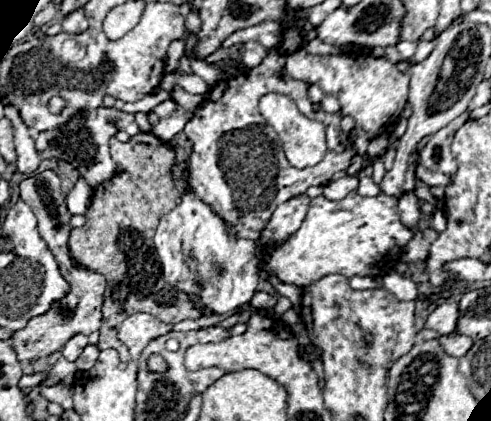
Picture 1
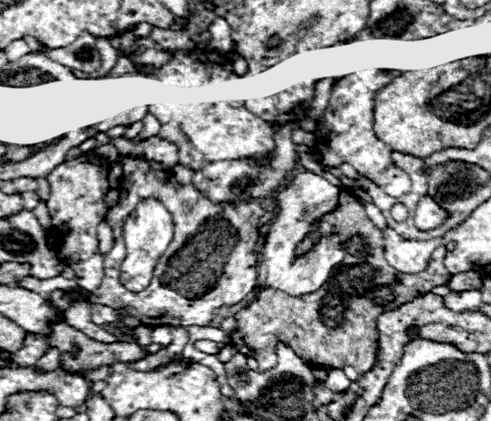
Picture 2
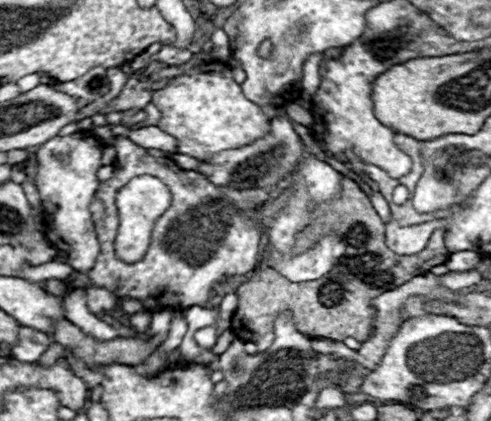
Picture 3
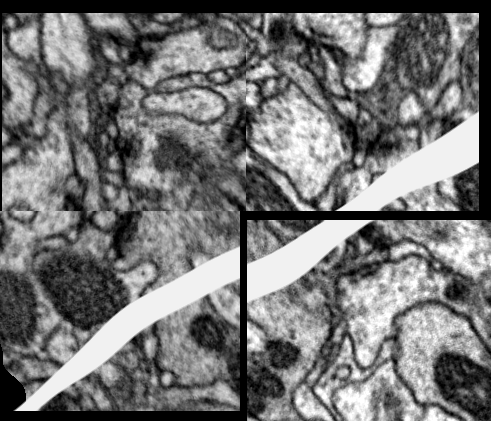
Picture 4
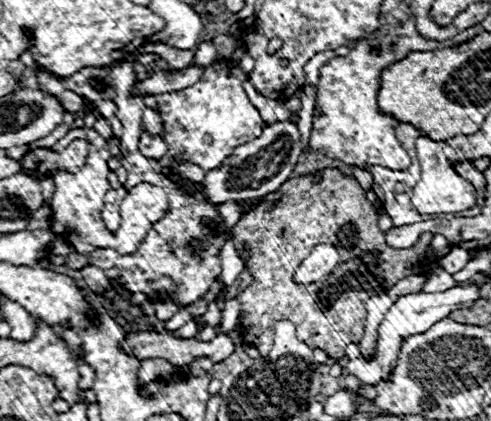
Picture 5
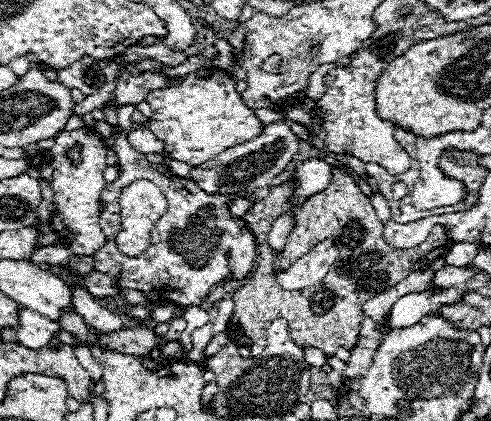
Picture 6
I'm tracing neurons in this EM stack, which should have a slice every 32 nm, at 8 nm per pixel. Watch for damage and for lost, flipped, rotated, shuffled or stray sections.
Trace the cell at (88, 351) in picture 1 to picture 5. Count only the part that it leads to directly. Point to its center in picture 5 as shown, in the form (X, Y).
(455, 261)

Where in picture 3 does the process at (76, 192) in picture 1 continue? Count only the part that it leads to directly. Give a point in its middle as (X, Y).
(340, 350)

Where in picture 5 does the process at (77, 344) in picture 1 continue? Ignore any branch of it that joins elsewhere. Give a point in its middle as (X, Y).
(442, 281)

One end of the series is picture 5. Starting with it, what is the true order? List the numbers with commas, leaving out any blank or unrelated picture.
5, 4, 6, 3, 2, 1

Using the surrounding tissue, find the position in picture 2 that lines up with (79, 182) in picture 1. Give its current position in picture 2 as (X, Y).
(316, 385)

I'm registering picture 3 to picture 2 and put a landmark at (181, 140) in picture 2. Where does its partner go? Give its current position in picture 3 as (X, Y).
(181, 133)

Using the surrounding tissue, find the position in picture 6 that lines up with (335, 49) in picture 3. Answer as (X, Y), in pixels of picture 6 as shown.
(344, 58)

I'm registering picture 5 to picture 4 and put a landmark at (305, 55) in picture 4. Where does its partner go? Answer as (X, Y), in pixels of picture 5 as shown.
(137, 67)

